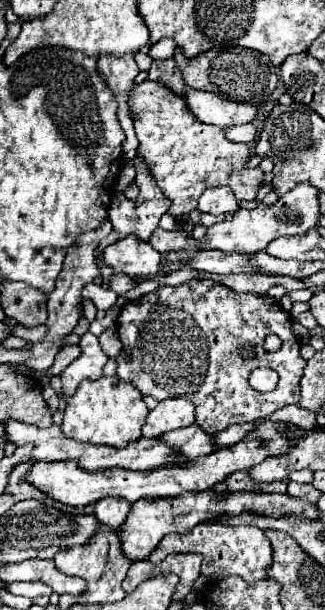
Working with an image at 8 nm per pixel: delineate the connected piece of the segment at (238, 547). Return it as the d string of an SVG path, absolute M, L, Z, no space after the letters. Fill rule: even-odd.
M205 522L189 530L187 534L167 534L159 542L159 546L151 552L149 560L159 564L165 556L177 552L197 552L203 554L203 576L207 580L225 578L225 576L239 576L245 582L255 582L267 578L267 568L271 566L271 542L263 534L263 530L255 526L227 526L221 522Z

